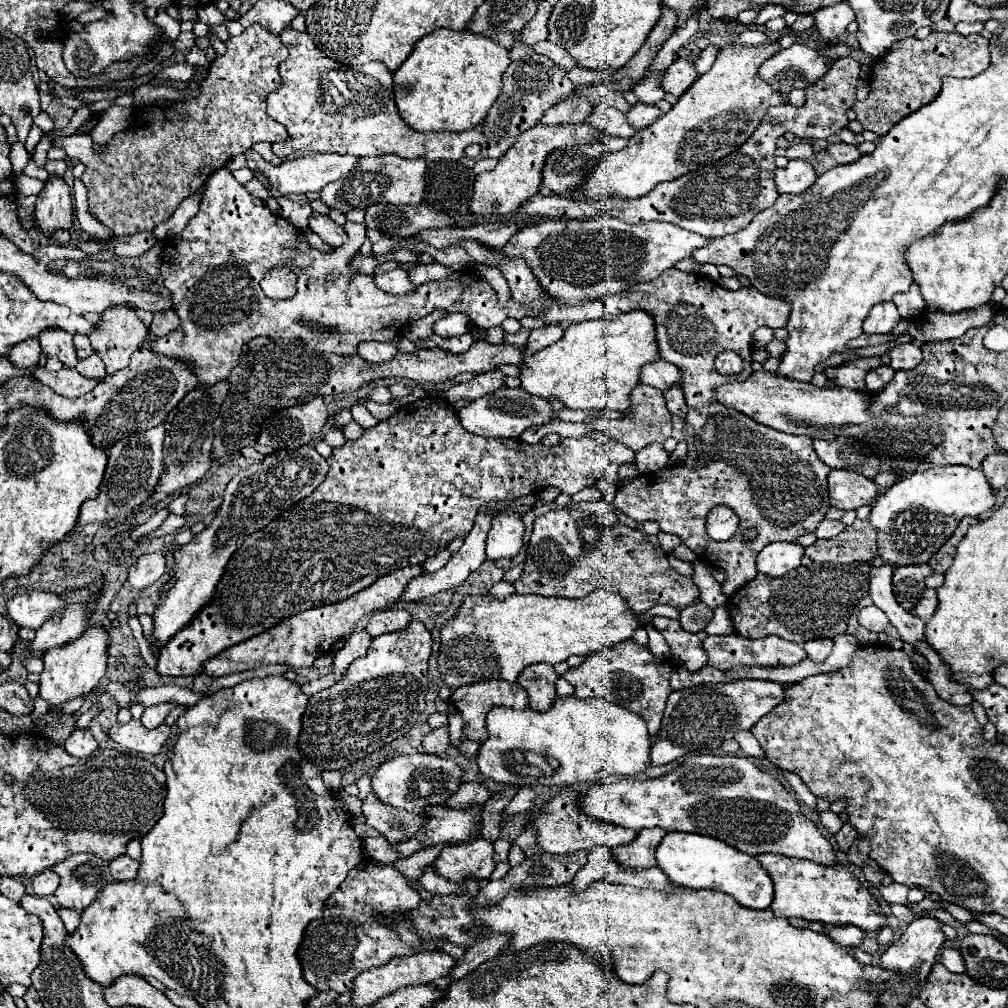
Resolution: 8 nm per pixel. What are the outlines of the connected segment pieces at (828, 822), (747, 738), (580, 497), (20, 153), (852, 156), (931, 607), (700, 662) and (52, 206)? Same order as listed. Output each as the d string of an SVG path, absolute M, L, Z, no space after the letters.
M826 810L826 812L818 812L820 814L820 822L830 830L830 832L838 832L842 828L842 820L838 814L834 814L832 810Z
M748 730L748 732L738 732L734 736L734 740L740 744L740 750L746 754L746 756L752 756L752 758L766 758L766 752L762 750L762 746L758 744L758 740L754 738L754 734Z
M590 486L590 488L582 488L580 492L572 494L572 500L574 500L574 502L598 501L601 498L601 492L596 490L594 486Z
M12 150L12 152L10 152L10 160L12 160L12 170L14 170L16 174L20 174L22 168L26 166L26 162L30 160L30 156L28 156L26 150Z
M844 142L830 144L826 148L826 154L832 156L838 164L848 164L848 162L854 162L854 160L858 160L862 156L862 152L856 146L850 146L850 144L844 144Z
M926 588L924 596L922 596L922 600L916 604L914 612L916 612L916 616L920 616L924 622L928 622L928 620L934 616L936 608L938 608L938 596L936 596L936 590L934 590L934 588Z
M654 616L652 624L662 632L664 640L670 646L670 654L676 656L682 666L686 666L688 670L698 670L706 664L708 656L702 648L700 638L696 634L690 634L690 632L682 630L678 620L664 618L664 616Z
M50 176L44 182L42 192L38 194L36 200L36 210L34 218L38 220L42 232L50 236L56 228L72 228L72 196L70 196L70 186L62 176Z

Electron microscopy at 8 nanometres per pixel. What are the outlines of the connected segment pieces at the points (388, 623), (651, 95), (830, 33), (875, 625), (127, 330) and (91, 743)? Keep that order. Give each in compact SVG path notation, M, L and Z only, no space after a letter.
M386 608L382 612L374 612L366 630L370 632L370 636L380 636L386 632L396 632L408 627L411 614L405 609Z
M662 72L660 74L654 74L654 76L648 76L646 80L638 82L632 88L632 92L636 94L636 98L638 98L640 104L654 106L656 102L660 102L664 98L664 90L660 88L660 76L662 76Z
M838 2L834 6L822 8L822 10L814 12L812 16L814 16L814 26L818 30L822 48L828 48L828 46L836 44L838 36L844 34L848 24L856 18L852 8L846 2Z
M868 606L868 608L860 610L858 622L860 622L860 626L864 626L864 628L876 632L876 634L880 634L888 626L888 616L878 606Z
M112 306L100 314L100 322L90 332L92 348L102 356L106 372L114 374L130 362L134 350L142 346L148 328L132 306Z
M74 728L70 738L64 742L64 748L70 756L86 758L98 748L98 742L96 742L96 738L92 736L92 732L88 728Z

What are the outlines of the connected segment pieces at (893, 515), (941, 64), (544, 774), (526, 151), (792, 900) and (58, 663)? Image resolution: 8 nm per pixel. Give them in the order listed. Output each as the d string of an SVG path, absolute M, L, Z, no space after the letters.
M934 466L924 472L912 472L880 494L872 502L868 522L878 532L878 556L884 564L898 568L928 564L964 516L980 516L992 506L994 490L982 470L970 470L966 466Z
M930 32L930 36L926 36L924 40L900 40L890 48L886 56L876 60L868 80L868 98L864 102L856 102L852 108L864 130L872 130L878 136L884 136L902 118L932 102L940 92L944 76L972 78L984 72L988 68L988 62L988 40L984 40L980 34L962 36L958 32Z
M556 698L546 712L496 706L488 712L486 728L488 738L480 744L476 764L484 778L502 784L562 786L598 782L612 774L634 776L650 766L652 742L642 716L604 698Z
M566 124L566 126L534 126L518 136L512 148L498 160L498 166L490 172L482 172L474 182L474 196L470 210L482 216L506 216L516 212L518 204L526 202L538 192L542 184L542 164L546 156L560 146L576 146L586 142L596 142L598 130L588 128L588 124Z
M758 854L756 860L762 864L762 868L766 868L774 882L774 900L770 910L776 916L796 916L832 926L854 924L862 930L880 930L882 926L886 926L886 916L880 914L874 894L864 888L846 866L840 864L838 868L824 868L810 860L788 858L780 854Z
M88 628L70 646L52 648L44 654L44 672L40 674L40 696L50 706L60 706L82 694L92 692L106 672L106 648L108 634L102 628Z

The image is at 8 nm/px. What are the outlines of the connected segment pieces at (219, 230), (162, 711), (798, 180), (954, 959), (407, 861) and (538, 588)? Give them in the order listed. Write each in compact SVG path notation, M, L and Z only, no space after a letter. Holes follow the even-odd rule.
M222 168L210 176L206 182L206 194L202 196L200 210L194 218L190 218L188 226L170 238L170 242L164 248L162 254L162 266L160 274L164 276L164 286L172 294L172 308L180 316L180 326L158 338L154 344L150 344L152 352L180 358L180 360L190 360L194 364L194 374L198 376L200 384L216 384L218 380L224 380L230 370L240 362L242 356L242 346L256 336L266 336L276 344L292 344L292 342L302 342L304 346L324 352L324 354L356 354L356 346L364 340L376 340L376 342L390 342L394 336L400 334L402 326L410 320L420 320L428 316L430 312L444 308L448 312L466 312L470 316L472 326L476 328L492 328L500 326L504 318L524 318L530 312L526 308L518 308L512 300L506 304L500 304L496 298L496 292L492 286L484 280L436 280L428 282L416 288L412 296L390 296L388 292L382 292L372 276L356 274L350 268L350 258L358 252L366 238L366 226L362 222L350 222L346 220L344 230L348 232L348 242L336 248L330 254L322 254L314 250L304 232L298 232L288 220L282 216L272 214L264 200L250 196L240 182L232 176L228 168ZM276 266L288 266L298 274L296 282L296 294L290 300L272 300L268 298L262 288L260 280L262 276ZM312 326L320 326L324 332L316 332Z
M162 702L162 704L156 704L156 706L148 706L142 714L142 724L146 728L156 728L166 720L166 716L176 707L175 702Z
M790 160L786 168L776 168L774 172L774 184L778 194L784 192L800 194L810 184L814 184L814 180L816 180L816 172L812 164L808 164L806 160Z
M942 948L942 952L940 952L940 962L942 962L950 972L958 972L958 974L966 972L966 970L964 970L964 960L962 960L962 956L960 956L960 952L958 952L956 948Z
M442 844L440 848L428 848L428 850L420 850L420 852L414 852L412 856L408 858L400 858L396 862L392 862L390 866L400 870L406 878L420 878L422 874L422 868L424 866L430 866L432 860L436 860L436 856L440 854L440 850L444 848L446 844Z
M550 510L534 520L530 544L534 544L534 556L526 556L524 572L514 582L516 594L584 598L594 590L608 590L622 596L634 614L644 614L656 604L684 608L700 594L690 578L670 566L666 552L646 540L644 532L624 524L604 526L594 514Z

